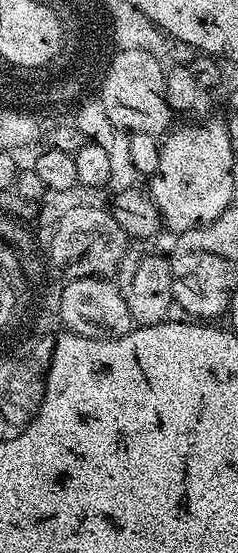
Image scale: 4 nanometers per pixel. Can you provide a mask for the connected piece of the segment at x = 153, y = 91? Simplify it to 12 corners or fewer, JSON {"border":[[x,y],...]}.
{"border":[[120,49],[104,75],[109,119],[132,133],[163,135],[173,114],[165,65]]}

